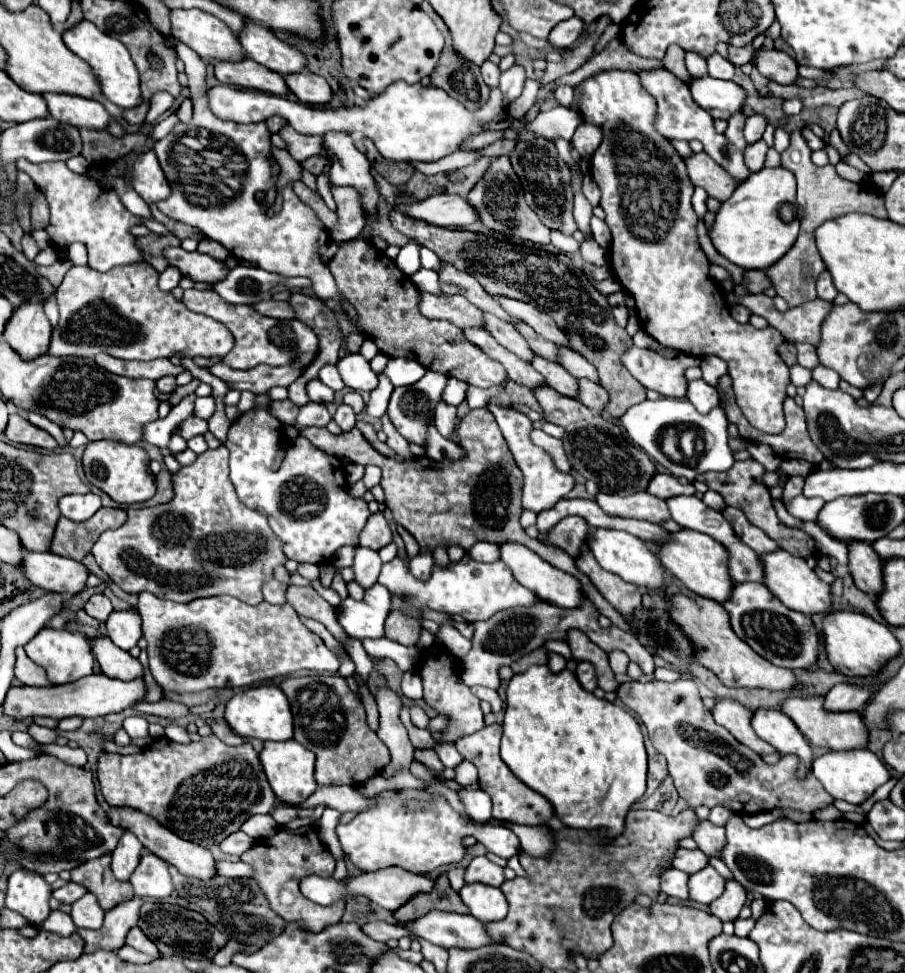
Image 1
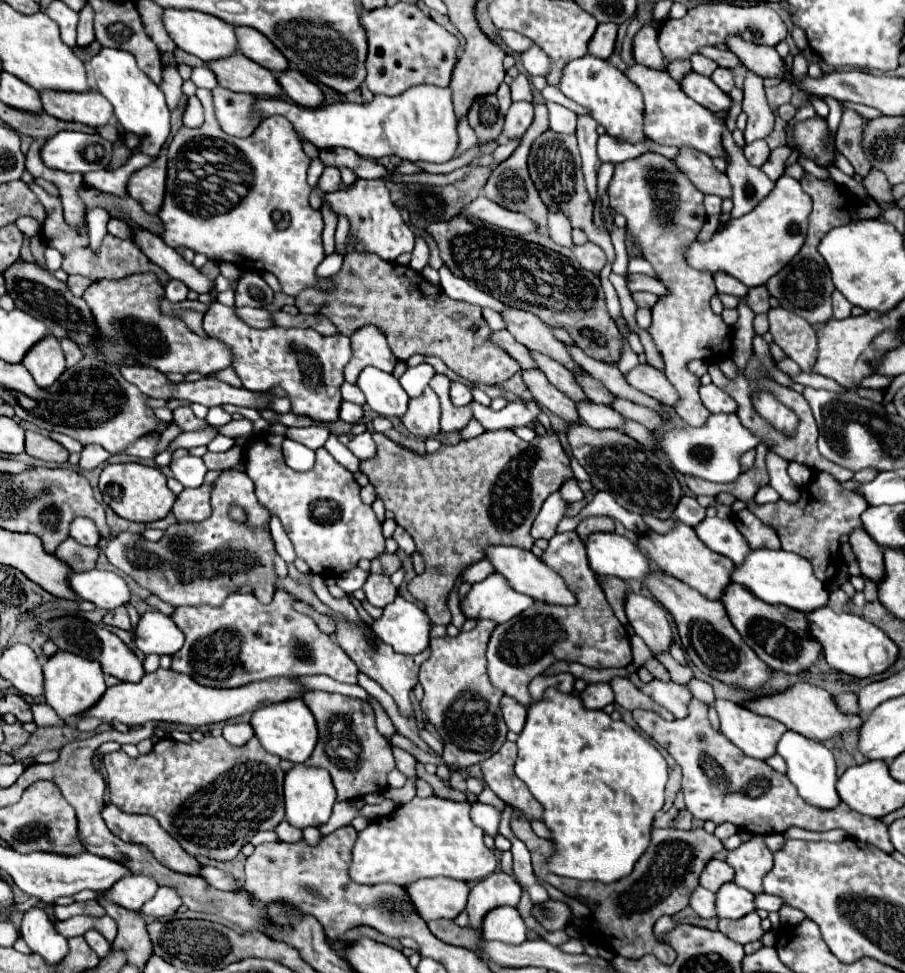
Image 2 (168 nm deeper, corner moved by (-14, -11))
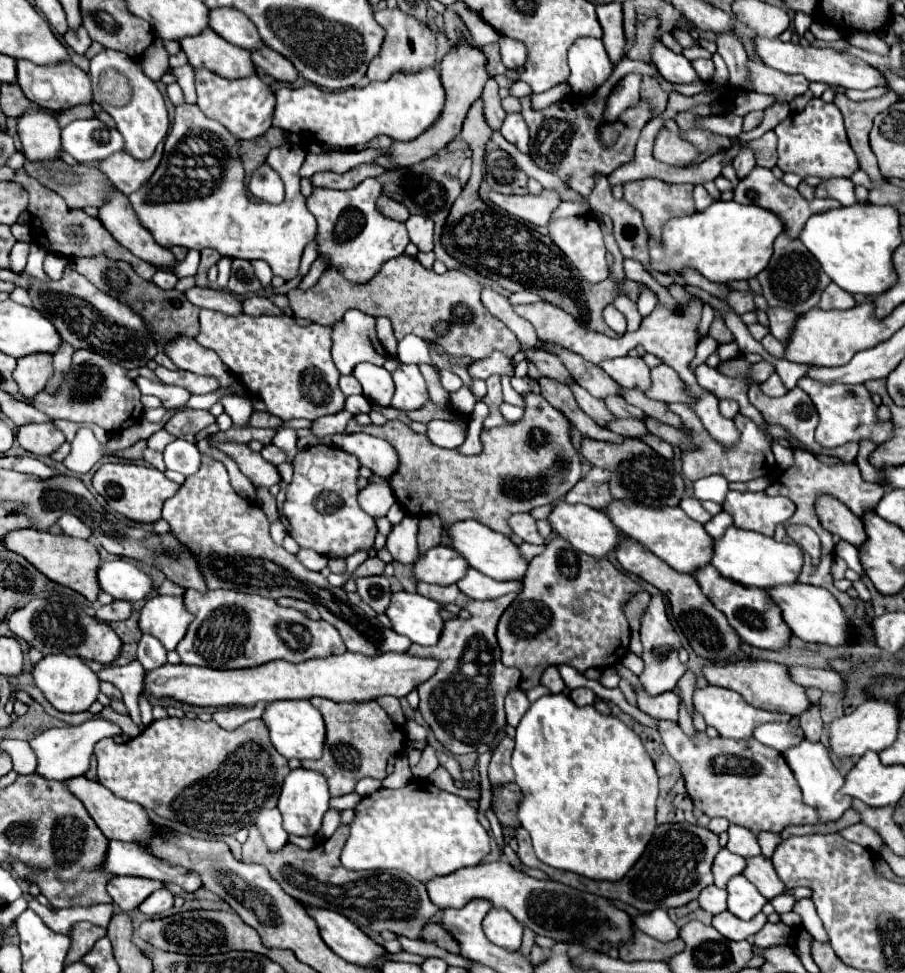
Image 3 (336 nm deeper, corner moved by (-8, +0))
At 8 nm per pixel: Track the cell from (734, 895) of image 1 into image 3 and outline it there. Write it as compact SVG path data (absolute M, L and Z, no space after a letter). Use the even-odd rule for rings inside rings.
M724 911L724 913L720 913L720 915L716 915L712 919L712 927L722 937L726 937L730 941L744 941L750 935L756 935L764 927L764 923L766 923L766 915L764 913L758 913L750 921L740 921L730 911Z

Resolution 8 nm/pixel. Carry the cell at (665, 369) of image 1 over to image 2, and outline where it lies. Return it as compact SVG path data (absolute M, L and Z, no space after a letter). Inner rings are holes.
M650 364L636 366L634 370L630 370L630 374L626 376L626 380L628 380L630 386L634 386L636 390L652 396L660 404L676 406L676 402L678 402L678 392L670 384L670 380L666 378L666 374L660 372L660 370L656 370Z

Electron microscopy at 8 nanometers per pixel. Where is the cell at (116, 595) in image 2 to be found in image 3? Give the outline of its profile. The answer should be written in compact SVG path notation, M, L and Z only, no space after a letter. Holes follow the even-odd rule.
M124 559L102 563L102 567L98 569L98 581L102 585L102 591L110 593L114 599L130 603L146 599L154 589L154 579L140 567Z

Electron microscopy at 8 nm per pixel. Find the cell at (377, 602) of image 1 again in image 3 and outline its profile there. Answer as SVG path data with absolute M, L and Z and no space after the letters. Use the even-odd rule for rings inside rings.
M392 593L390 607L386 611L394 625L394 631L406 635L418 645L436 645L444 629L444 619L440 615L442 605L420 593Z

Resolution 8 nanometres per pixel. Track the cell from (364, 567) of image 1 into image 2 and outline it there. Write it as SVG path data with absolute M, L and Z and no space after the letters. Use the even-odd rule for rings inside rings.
M370 574L362 590L366 592L366 600L378 608L384 608L390 604L390 600L396 598L396 588L392 586L390 576L384 574Z

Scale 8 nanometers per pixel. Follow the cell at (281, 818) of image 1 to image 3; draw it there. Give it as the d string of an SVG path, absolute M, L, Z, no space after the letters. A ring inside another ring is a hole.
M276 807L260 811L260 815L256 819L256 829L260 831L260 835L270 851L280 851L288 843L288 833L282 829L282 817Z

